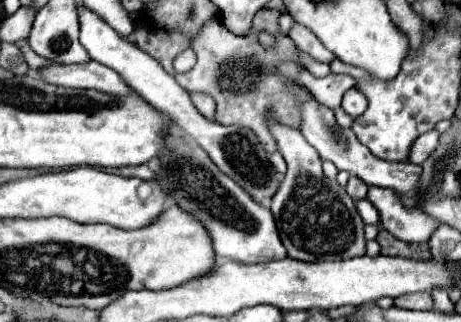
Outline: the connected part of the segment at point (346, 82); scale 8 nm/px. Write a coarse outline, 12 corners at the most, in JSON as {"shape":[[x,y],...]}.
{"shape":[[291,60],[279,64],[283,76],[295,78],[334,111],[343,94],[357,84],[345,74],[315,78]]}

